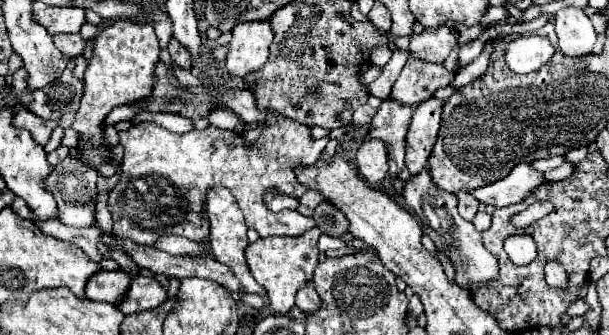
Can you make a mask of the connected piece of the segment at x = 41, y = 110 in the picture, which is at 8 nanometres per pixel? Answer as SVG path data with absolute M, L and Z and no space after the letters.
M68 61L66 71L52 85L38 89L38 93L26 91L20 103L42 119L60 119L64 113L76 111L84 93L84 83L72 75L72 69L74 65Z

